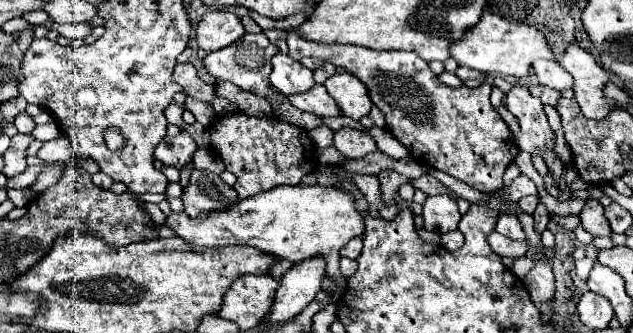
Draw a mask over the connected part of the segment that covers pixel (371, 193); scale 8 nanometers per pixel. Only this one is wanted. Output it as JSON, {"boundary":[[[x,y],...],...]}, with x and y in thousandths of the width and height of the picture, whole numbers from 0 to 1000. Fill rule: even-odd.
{"boundary":[[[570,526],[567,544],[561,544],[561,556],[570,568],[570,580],[577,586],[577,598],[586,610],[586,616],[596,616],[602,622],[602,568],[599,568],[599,538],[596,526]]]}

